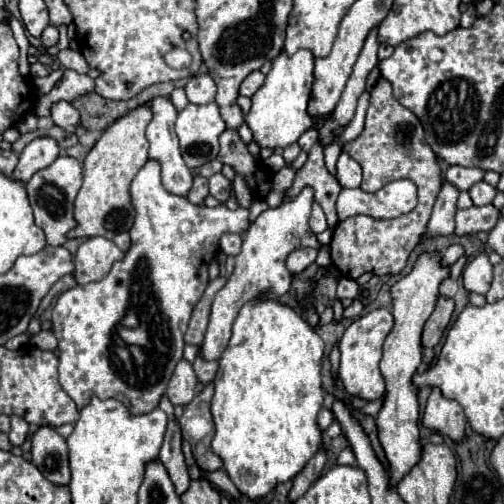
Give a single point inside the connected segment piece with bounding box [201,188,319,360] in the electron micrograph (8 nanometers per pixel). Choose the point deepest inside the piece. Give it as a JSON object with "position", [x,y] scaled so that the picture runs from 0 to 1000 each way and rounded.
{"position":[516,540]}

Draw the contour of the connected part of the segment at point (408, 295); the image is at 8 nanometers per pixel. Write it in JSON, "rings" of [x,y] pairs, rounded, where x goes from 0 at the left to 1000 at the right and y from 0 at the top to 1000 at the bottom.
{"rings":[[[835,504],[819,540],[796,552],[780,571],[780,627],[784,647],[760,683],[760,714],[756,714],[756,742],[768,762],[768,786],[756,817],[748,821],[748,849],[752,873],[764,893],[764,905],[776,921],[772,944],[776,960],[784,964],[827,917],[835,905],[835,877],[831,877],[831,798],[827,774],[815,762],[815,750],[835,722],[835,655],[843,635],[855,627],[871,563],[891,548],[891,532],[871,524],[871,504]]]}

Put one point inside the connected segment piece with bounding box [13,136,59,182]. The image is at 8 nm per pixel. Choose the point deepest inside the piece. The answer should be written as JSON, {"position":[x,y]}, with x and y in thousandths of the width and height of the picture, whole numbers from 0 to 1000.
{"position":[81,302]}

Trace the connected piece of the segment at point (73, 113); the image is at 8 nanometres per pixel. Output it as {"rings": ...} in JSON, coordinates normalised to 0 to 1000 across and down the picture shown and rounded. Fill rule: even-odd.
{"rings":[[[113,202],[101,214],[101,234],[113,250],[121,250],[125,258],[149,266],[153,250],[157,250],[157,222],[137,206],[137,202]]]}

